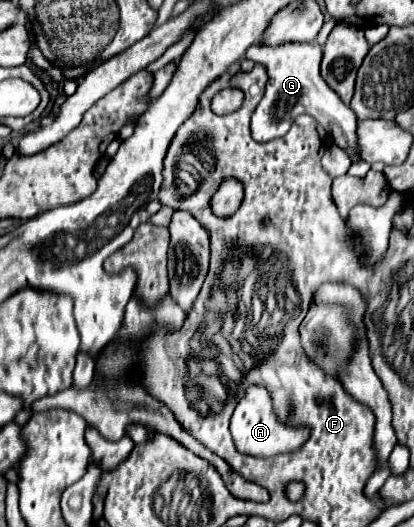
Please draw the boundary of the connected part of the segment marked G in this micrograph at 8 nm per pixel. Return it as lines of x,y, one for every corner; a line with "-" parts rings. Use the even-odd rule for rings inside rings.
287,43
279,47
265,47
265,45
251,45
245,53
245,59
261,63
267,67
269,83
267,91
257,105
253,119
251,119
251,135
255,141
269,141
275,137
283,137
289,127
293,125
297,115
309,113
325,129
332,140
349,155
353,161
361,161
357,149
357,117
349,105
341,101
341,97
323,81
319,73
321,63
321,47
311,43

